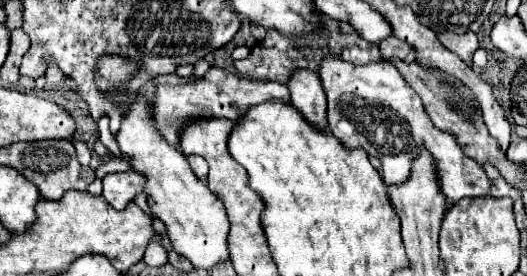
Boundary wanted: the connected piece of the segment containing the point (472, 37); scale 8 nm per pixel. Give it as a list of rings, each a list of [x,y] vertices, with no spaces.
[[[440,33],[440,43],[456,53],[466,65],[472,65],[472,55],[478,49],[478,37],[476,33],[464,33],[464,35],[452,35],[452,33]]]

